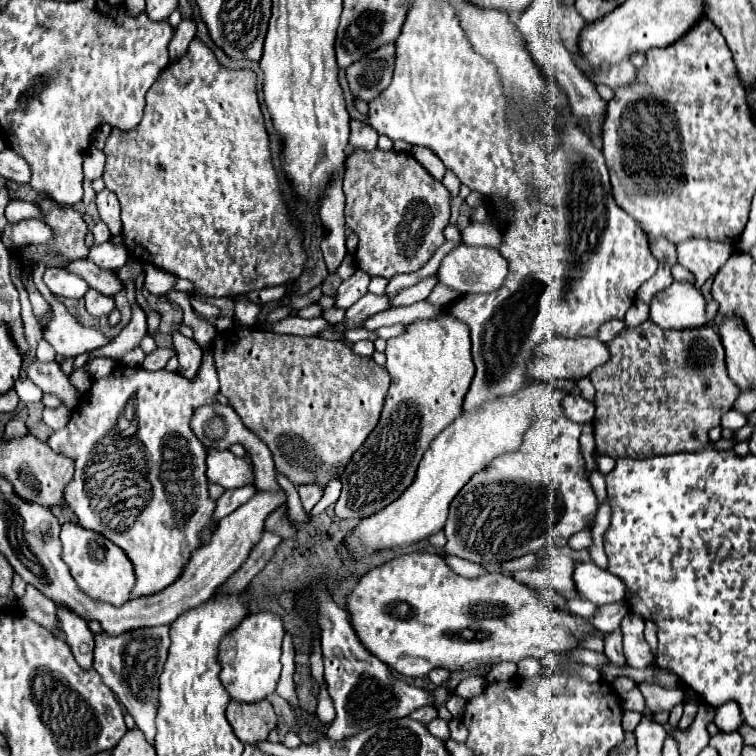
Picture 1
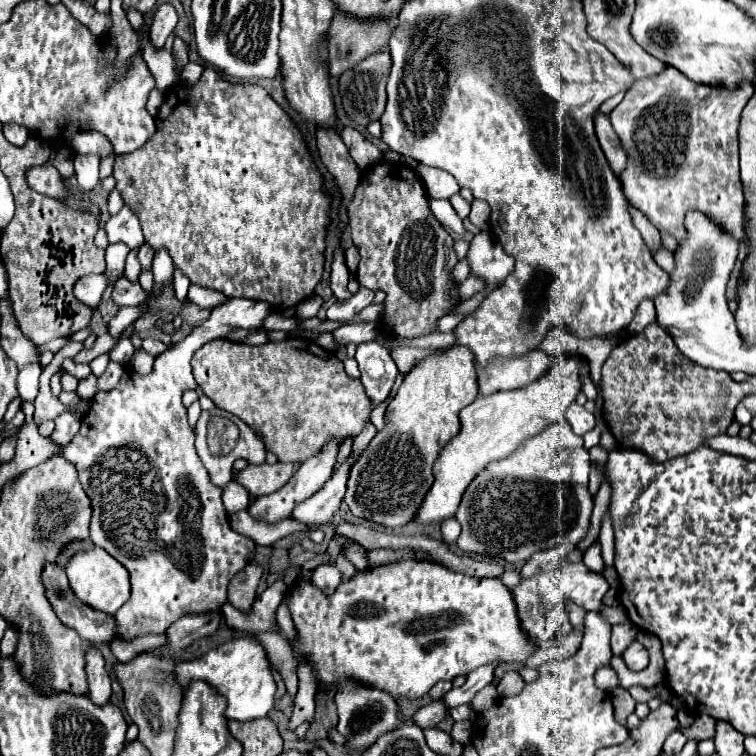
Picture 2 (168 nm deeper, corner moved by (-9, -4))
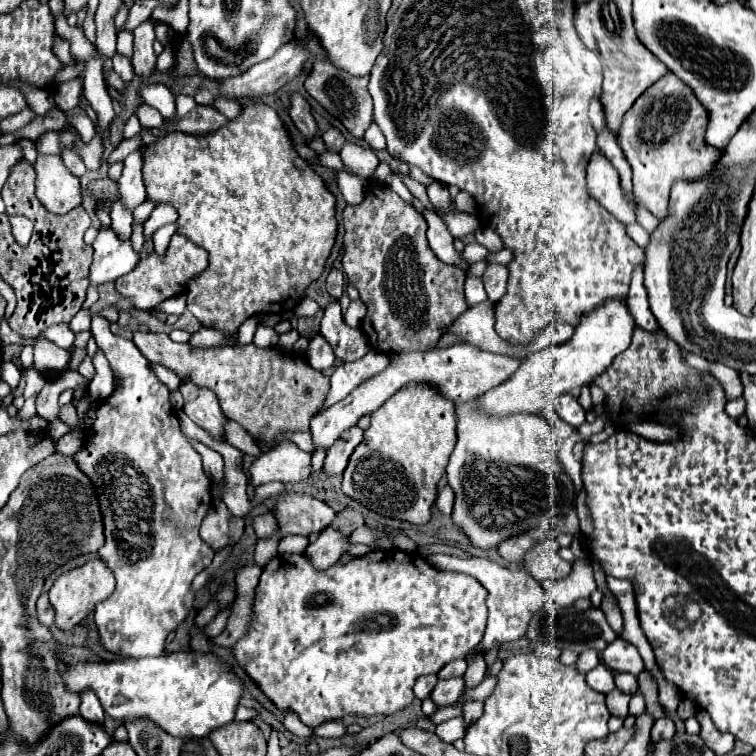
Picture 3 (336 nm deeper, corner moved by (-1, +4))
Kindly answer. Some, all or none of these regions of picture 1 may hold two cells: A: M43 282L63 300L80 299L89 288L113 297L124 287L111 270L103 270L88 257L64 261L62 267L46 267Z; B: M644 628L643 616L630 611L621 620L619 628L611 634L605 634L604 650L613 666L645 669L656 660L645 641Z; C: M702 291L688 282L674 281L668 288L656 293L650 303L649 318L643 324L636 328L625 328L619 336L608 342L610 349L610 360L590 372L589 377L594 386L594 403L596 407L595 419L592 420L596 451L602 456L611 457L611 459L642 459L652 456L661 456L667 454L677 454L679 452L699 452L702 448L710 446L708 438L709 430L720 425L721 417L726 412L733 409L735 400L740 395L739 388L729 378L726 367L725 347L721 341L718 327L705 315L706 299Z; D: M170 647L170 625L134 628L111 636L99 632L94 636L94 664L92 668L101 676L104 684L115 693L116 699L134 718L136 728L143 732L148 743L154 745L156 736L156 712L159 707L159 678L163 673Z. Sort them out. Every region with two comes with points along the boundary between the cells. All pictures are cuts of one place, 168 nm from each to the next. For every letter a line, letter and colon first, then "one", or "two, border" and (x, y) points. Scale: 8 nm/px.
A: two, border (61, 267), (78, 275), (89, 287)
B: two, border (619, 628), (621, 646), (628, 665)
C: two, border (647, 319), (665, 329), (696, 327), (710, 322)
D: one

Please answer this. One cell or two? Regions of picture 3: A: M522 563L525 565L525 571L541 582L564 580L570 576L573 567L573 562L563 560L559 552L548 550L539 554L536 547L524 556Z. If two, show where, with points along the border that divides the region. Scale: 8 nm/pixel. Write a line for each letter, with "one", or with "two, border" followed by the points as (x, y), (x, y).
A: one

